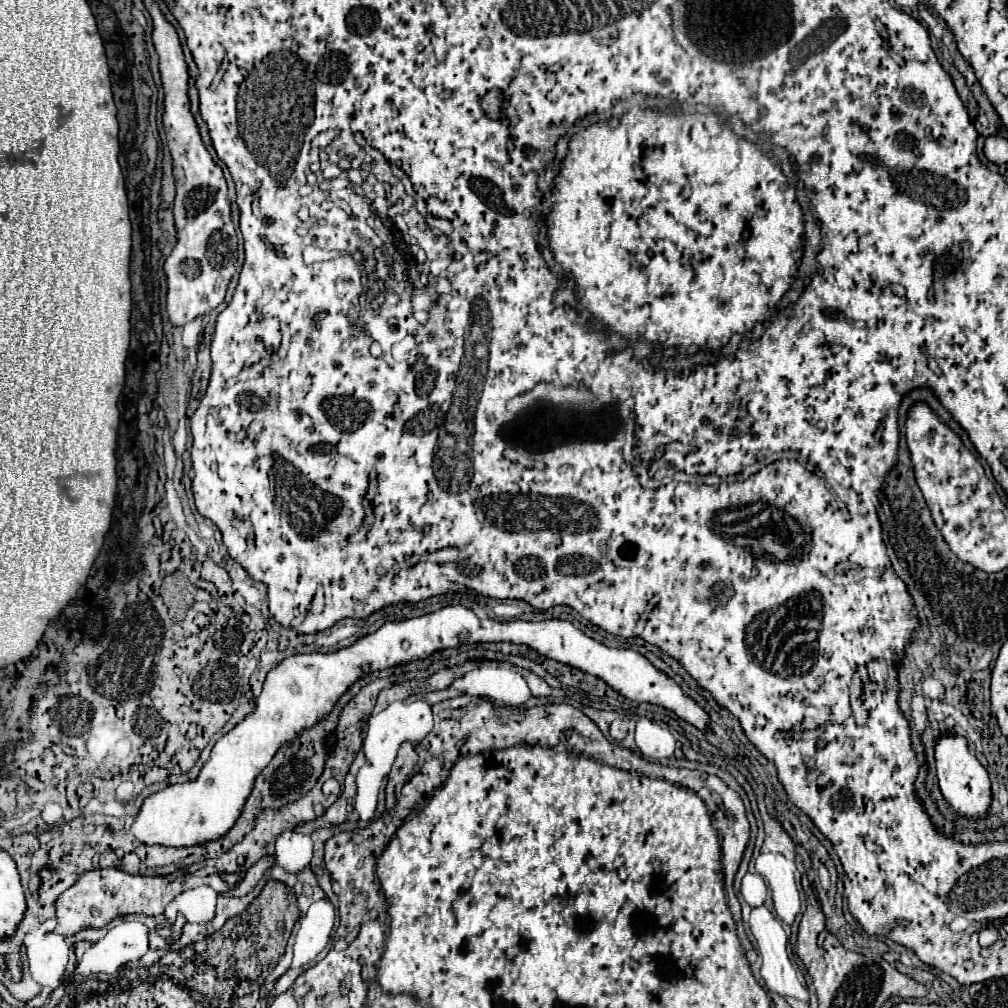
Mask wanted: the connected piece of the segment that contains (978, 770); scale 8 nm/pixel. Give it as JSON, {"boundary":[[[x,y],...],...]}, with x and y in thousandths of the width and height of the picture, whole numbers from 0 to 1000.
{"boundary":[[[944,725],[933,729],[927,737],[927,753],[929,753],[931,781],[940,799],[946,803],[946,807],[958,813],[976,813],[984,797],[982,771],[980,765],[974,761],[974,757],[968,753],[968,749],[962,747],[960,735]]]}

